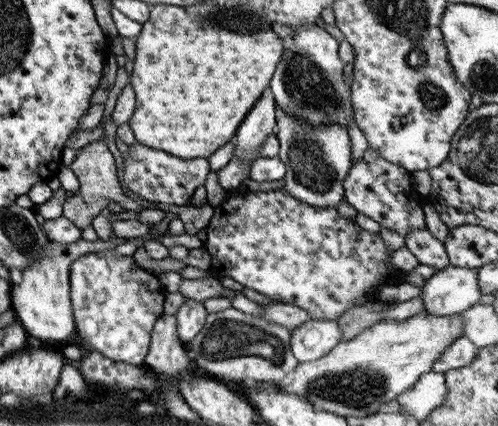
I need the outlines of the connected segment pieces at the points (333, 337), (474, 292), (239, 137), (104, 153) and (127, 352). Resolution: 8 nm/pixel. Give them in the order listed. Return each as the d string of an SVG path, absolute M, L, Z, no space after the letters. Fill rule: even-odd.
M314 320L291 329L290 350L298 363L318 360L342 340L337 321Z
M450 265L435 273L425 282L422 297L431 315L461 315L480 302L477 270Z
M270 87L262 91L248 116L242 120L242 124L236 130L236 149L233 157L240 160L250 172L252 164L260 158L259 148L266 142L270 134L275 134L278 108L275 104L274 94Z
M91 145L78 149L76 160L69 166L70 170L79 180L79 189L76 194L68 195L63 204L63 215L73 222L78 228L91 226L92 220L101 214L103 208L108 208L108 203L116 202L126 209L141 211L142 205L128 198L123 194L121 185L119 184L118 169L115 164L114 156L108 147L103 145ZM70 204L70 206L68 206Z
M110 248L88 253L73 260L69 279L72 314L78 337L110 360L143 366L151 341L152 327L154 321L164 313L164 296L168 291L158 277L136 265L133 257L117 256L113 248Z

